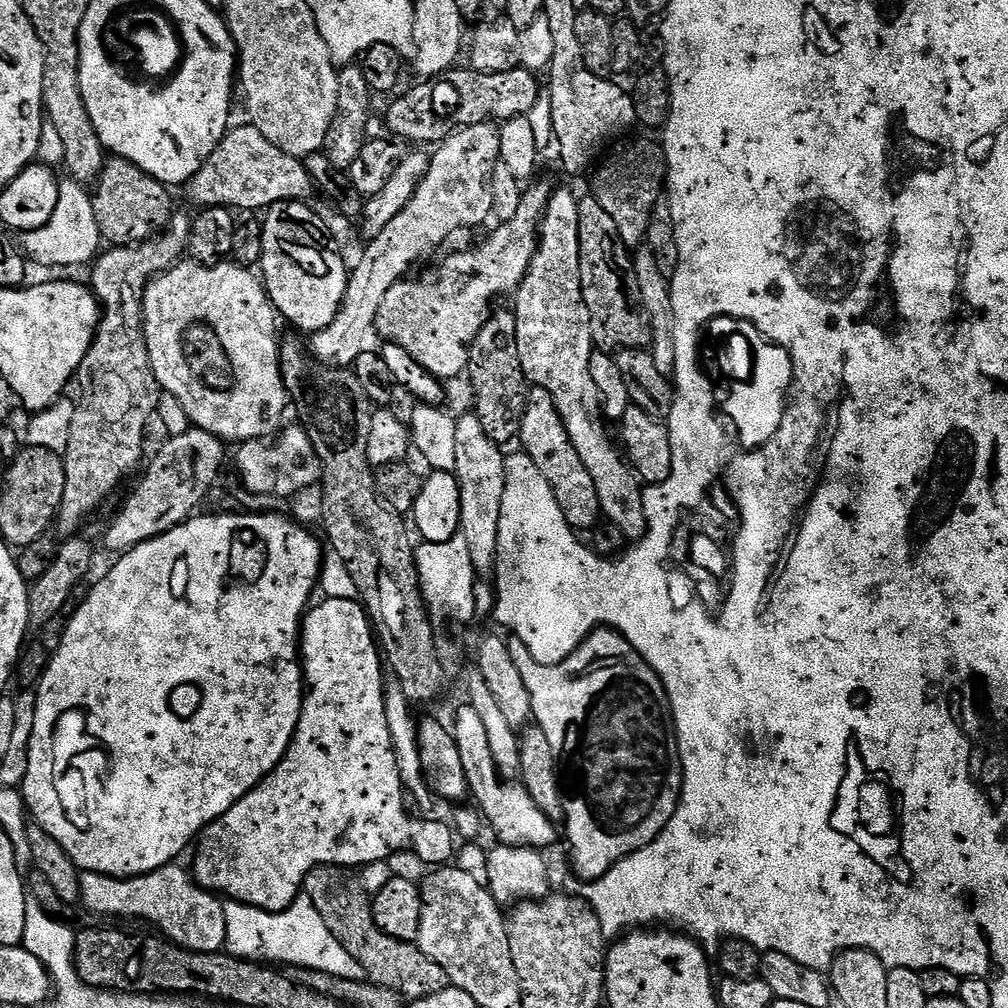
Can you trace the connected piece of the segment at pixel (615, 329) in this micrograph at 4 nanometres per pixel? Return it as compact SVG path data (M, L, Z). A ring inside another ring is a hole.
M591 194L585 195L580 200L578 210L578 238L580 239L580 277L582 278L582 298L586 302L586 310L590 310L590 334L592 343L599 351L615 354L621 352L623 348L648 348L652 343L652 326L650 318L646 312L646 306L642 300L642 290L638 290L638 274L634 270L634 256L626 245L622 242L622 234L618 234L618 225L614 223L614 218L602 210L602 202L595 200Z

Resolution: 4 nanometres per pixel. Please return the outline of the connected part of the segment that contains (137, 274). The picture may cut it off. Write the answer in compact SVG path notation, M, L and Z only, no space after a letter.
M173 215L167 228L156 236L143 240L141 244L109 247L109 252L101 251L91 265L90 287L96 293L102 311L96 337L92 339L90 350L74 377L75 387L80 387L80 397L77 398L76 404L74 400L74 407L71 409L74 422L70 425L70 442L62 453L66 470L66 490L62 494L60 515L54 522L61 537L75 537L84 520L90 519L119 490L120 483L127 476L137 475L145 459L144 435L148 432L148 423L153 423L156 403L160 400L162 389L157 384L156 375L150 366L150 354L144 337L144 291L161 272L169 272L174 265L185 259L191 229L192 221L187 215Z

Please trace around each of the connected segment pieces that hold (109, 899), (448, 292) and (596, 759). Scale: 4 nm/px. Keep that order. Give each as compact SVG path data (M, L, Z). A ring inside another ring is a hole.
M173 862L164 868L147 872L141 876L107 876L97 872L80 873L80 900L92 912L101 912L104 916L137 916L148 924L153 924L161 937L172 943L189 948L195 952L219 952L225 947L226 914L223 913L225 901L219 895L207 892L202 885L197 884L187 867L179 868L179 863Z
M535 184L523 189L524 197L514 218L497 223L488 240L469 252L446 257L436 276L428 276L417 284L412 278L401 280L386 290L382 306L378 306L376 331L385 341L402 346L418 366L441 382L465 375L472 343L493 311L495 300L499 296L511 297L526 278L536 253L540 221L553 193L551 187Z
M607 626L595 628L587 638L574 650L574 654L567 656L562 663L554 666L546 666L542 662L534 662L534 654L515 638L508 640L510 658L518 665L518 671L522 673L522 682L526 682L526 690L530 690L530 702L532 703L532 720L546 733L550 746L554 746L556 763L560 766L560 790L564 793L564 823L563 831L568 831L568 844L572 847L572 864L576 872L581 876L581 881L597 880L607 874L619 860L626 859L630 854L642 850L650 842L662 834L662 830L674 818L674 810L680 801L680 791L684 785L684 771L680 761L680 751L676 741L676 723L672 717L672 707L668 701L668 695L664 689L664 683L660 675L630 646L630 642L620 632Z

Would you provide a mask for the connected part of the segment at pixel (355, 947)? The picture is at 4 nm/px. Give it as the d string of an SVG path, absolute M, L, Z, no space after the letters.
M334 864L315 868L304 879L303 891L313 900L334 938L362 966L371 983L386 986L409 1001L430 998L430 994L442 994L442 990L450 987L446 970L442 970L438 962L426 958L415 943L390 938L390 934L378 930L378 922L374 922L372 913L372 896L353 869Z

